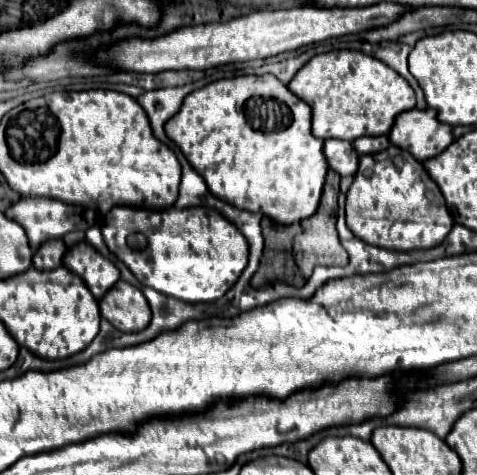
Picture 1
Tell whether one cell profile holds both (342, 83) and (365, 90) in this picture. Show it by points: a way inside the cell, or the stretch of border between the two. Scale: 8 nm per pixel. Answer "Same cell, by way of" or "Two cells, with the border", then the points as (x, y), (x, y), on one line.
Same cell, by way of (354, 89)

